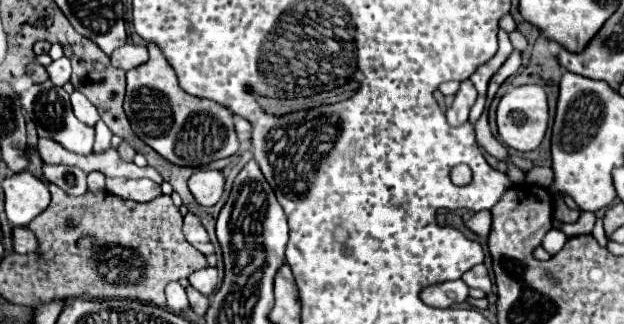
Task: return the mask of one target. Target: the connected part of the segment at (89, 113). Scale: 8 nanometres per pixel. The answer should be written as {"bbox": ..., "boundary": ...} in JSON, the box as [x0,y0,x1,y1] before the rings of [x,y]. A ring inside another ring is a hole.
{"bbox":[70,91,100,125],"boundary":[[[74,91],[70,95],[70,102],[72,110],[77,119],[80,119],[82,123],[86,125],[96,125],[100,121],[100,115],[96,111],[96,107],[88,101],[88,98],[80,93],[80,91]]]}

